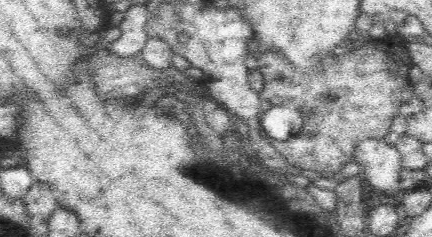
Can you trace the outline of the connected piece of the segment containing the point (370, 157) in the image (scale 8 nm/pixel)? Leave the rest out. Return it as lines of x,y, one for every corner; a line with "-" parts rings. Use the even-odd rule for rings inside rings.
367,138
359,142
353,159
359,163
367,184
383,192
398,190
402,158
395,146
389,145
384,138

